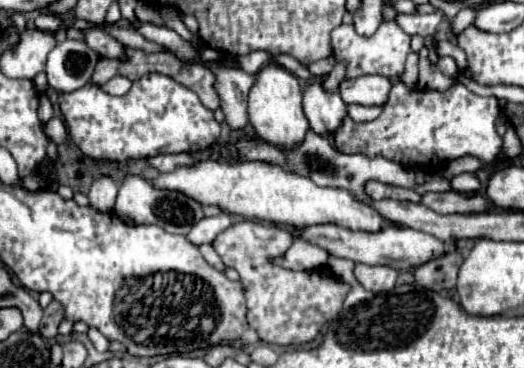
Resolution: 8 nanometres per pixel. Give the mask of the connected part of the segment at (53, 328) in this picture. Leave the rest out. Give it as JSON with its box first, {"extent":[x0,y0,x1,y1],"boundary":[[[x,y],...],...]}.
{"extent":[39,299,63,339],"boundary":[[[53,299],[53,301],[49,303],[49,307],[45,309],[45,313],[43,313],[39,333],[41,333],[43,337],[47,337],[47,339],[55,337],[55,335],[57,335],[57,327],[59,327],[61,319],[63,319],[63,305],[61,305],[59,301],[55,301],[55,299]]]}

